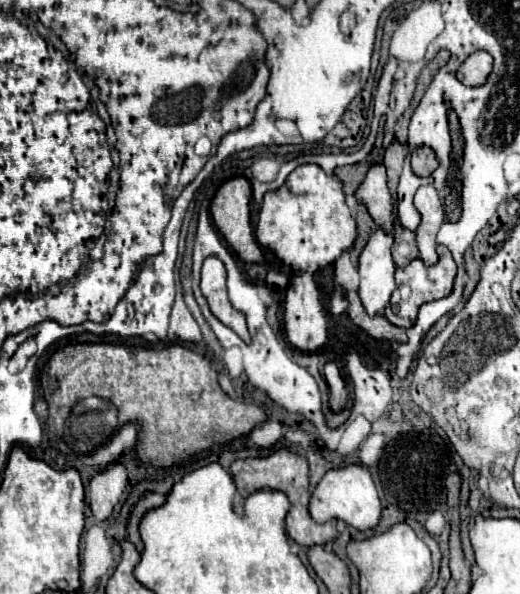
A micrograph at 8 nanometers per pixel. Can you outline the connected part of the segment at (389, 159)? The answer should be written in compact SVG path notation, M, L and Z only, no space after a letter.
M392 142L384 152L384 166L388 170L388 188L394 196L396 196L396 186L398 186L398 178L406 156L408 156L408 146L402 146L398 142Z

